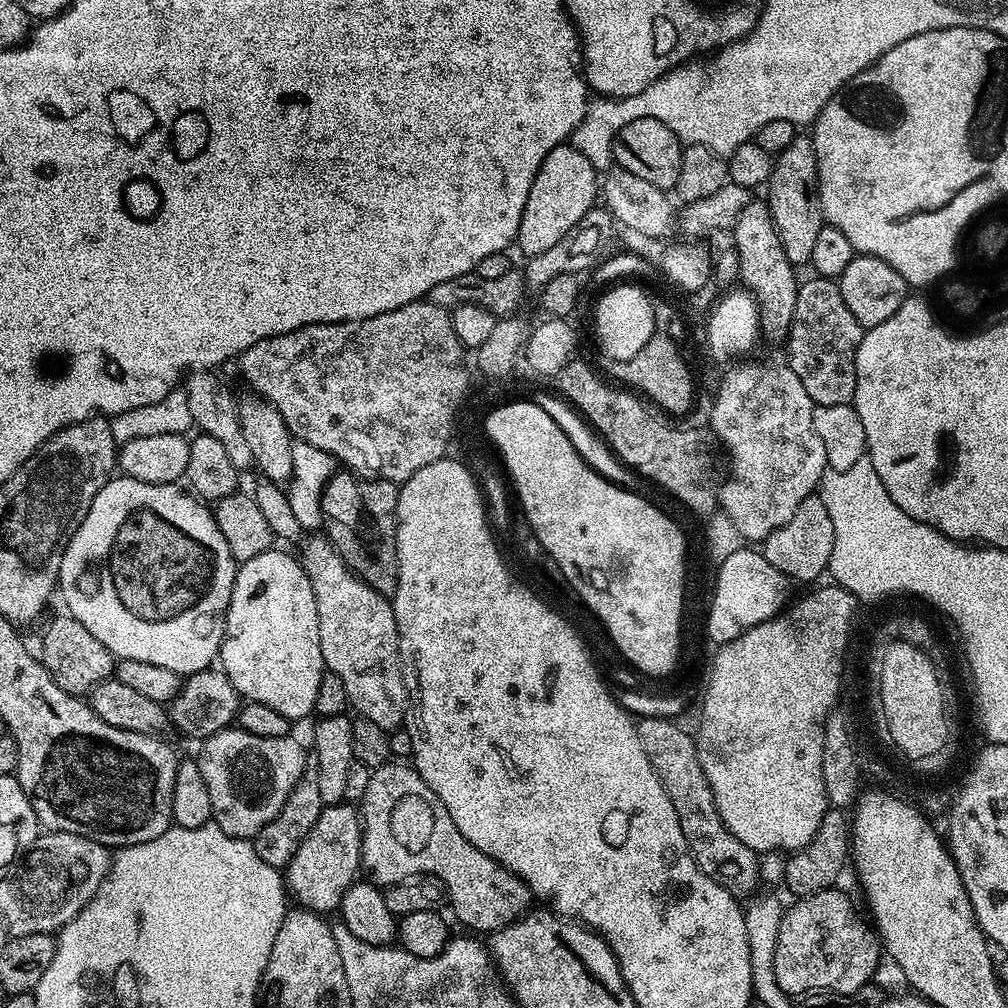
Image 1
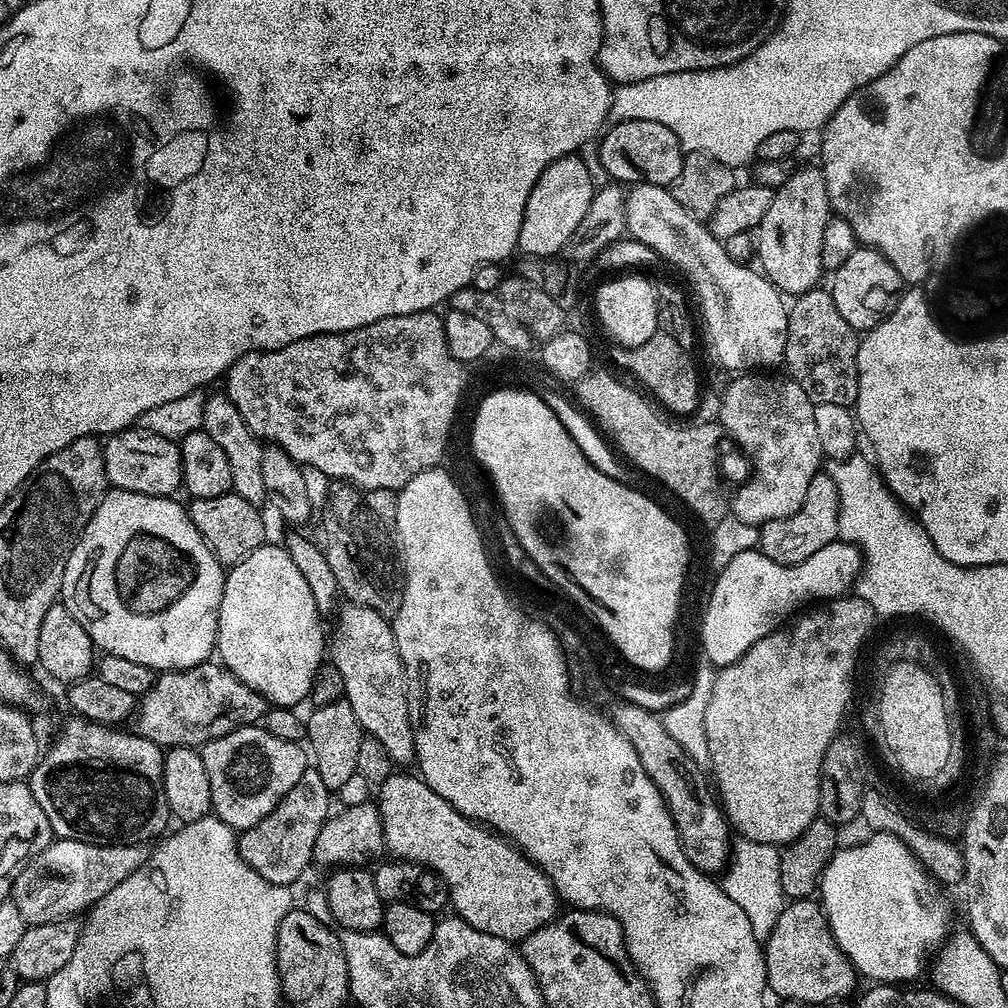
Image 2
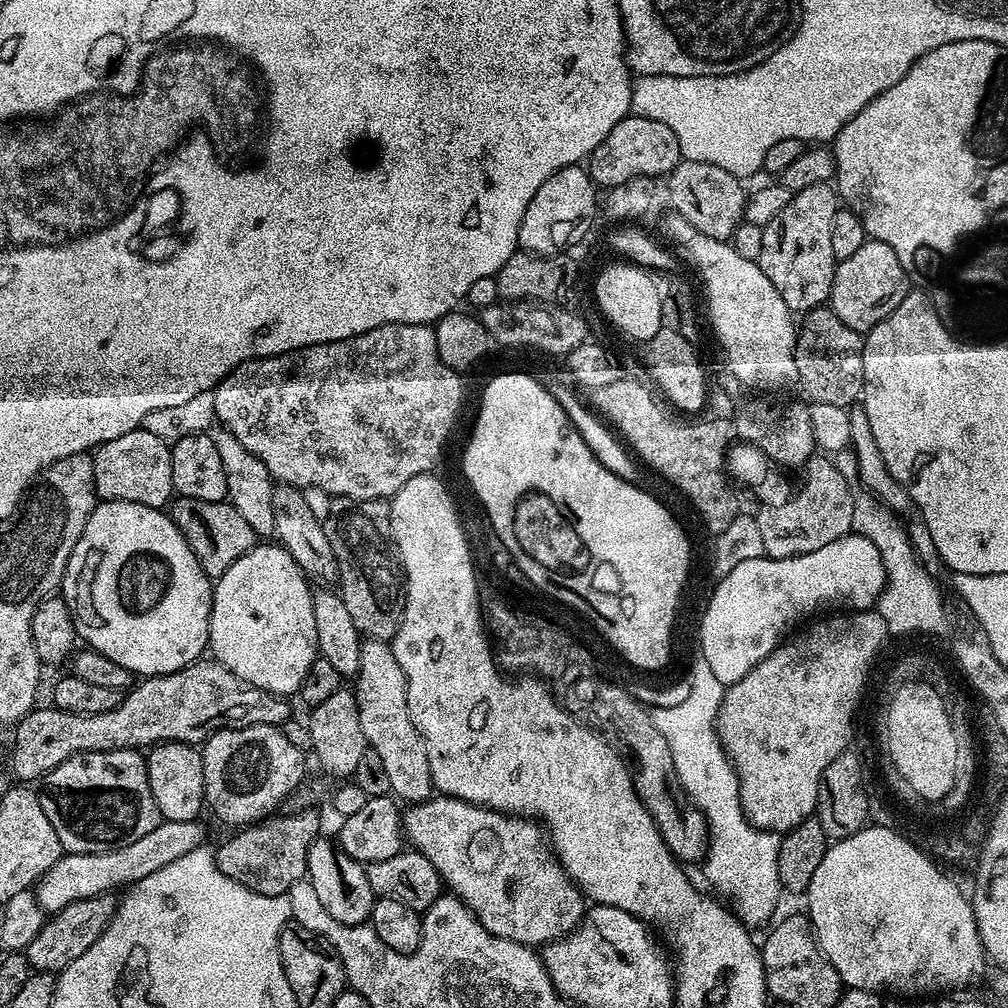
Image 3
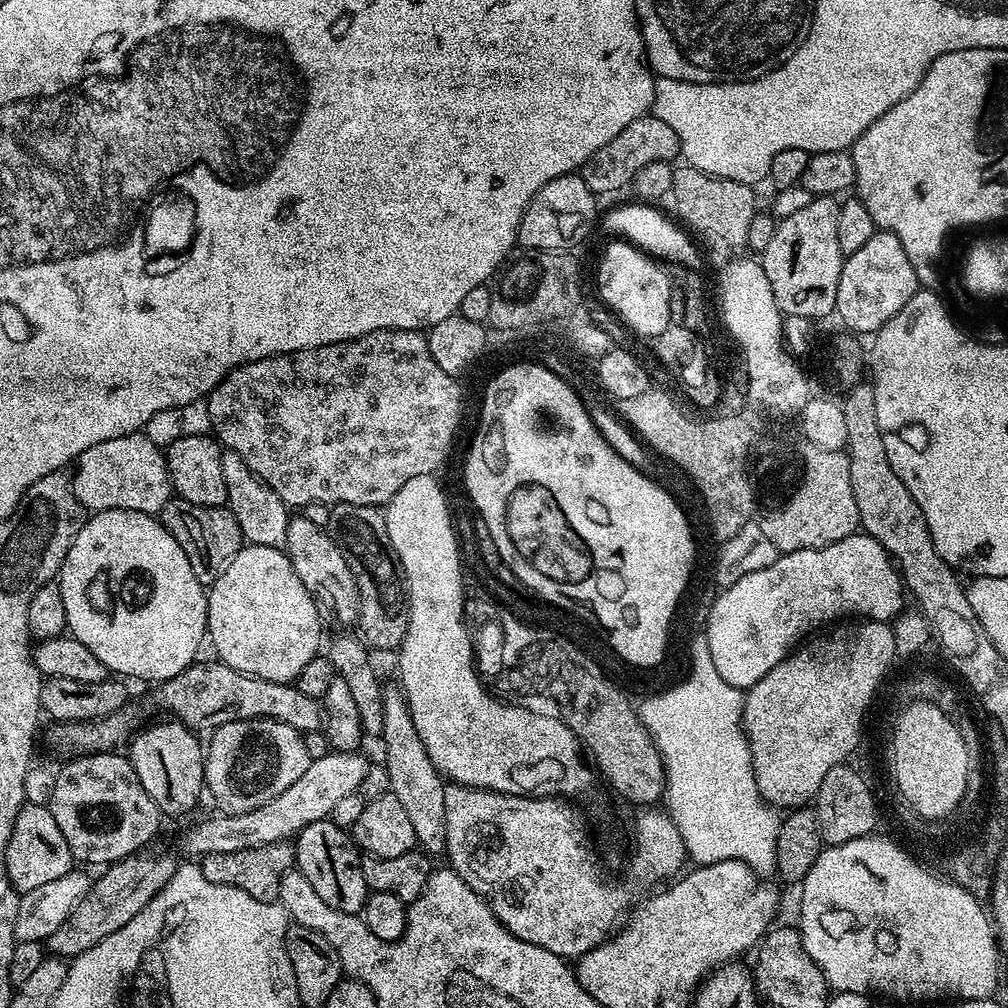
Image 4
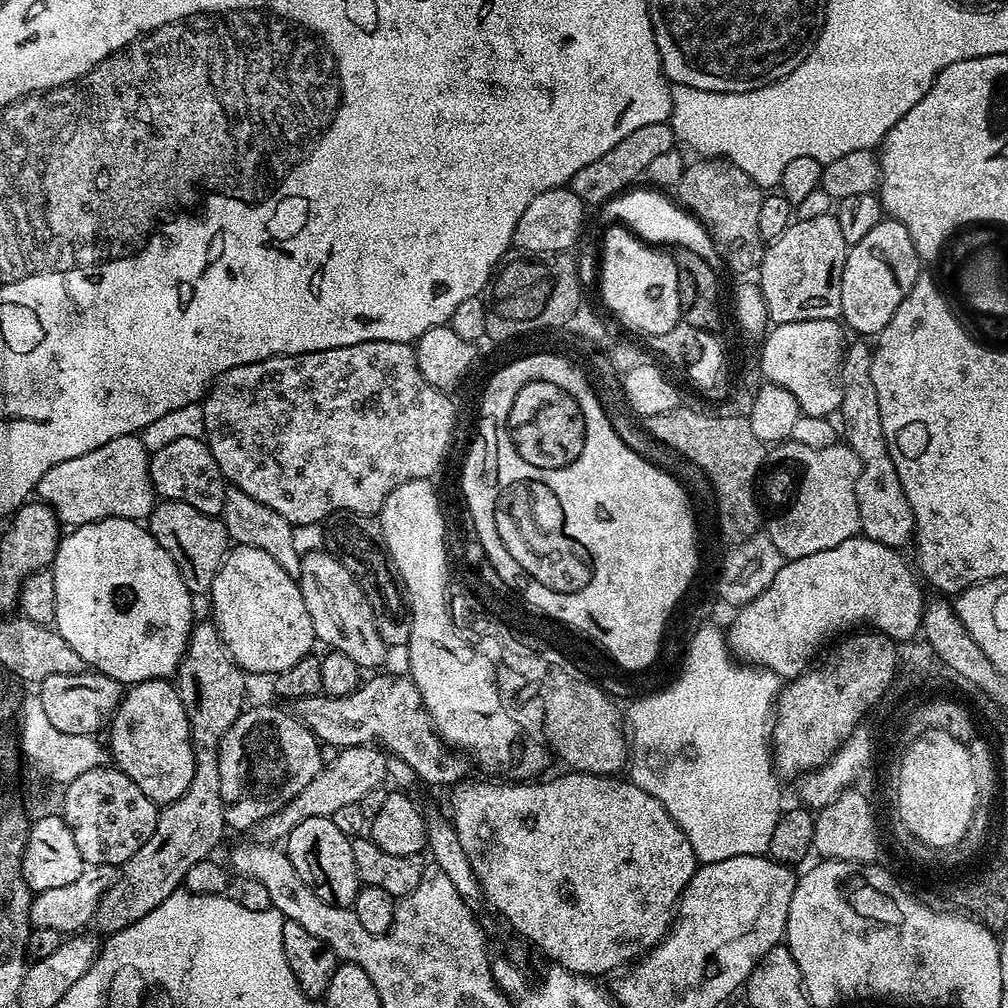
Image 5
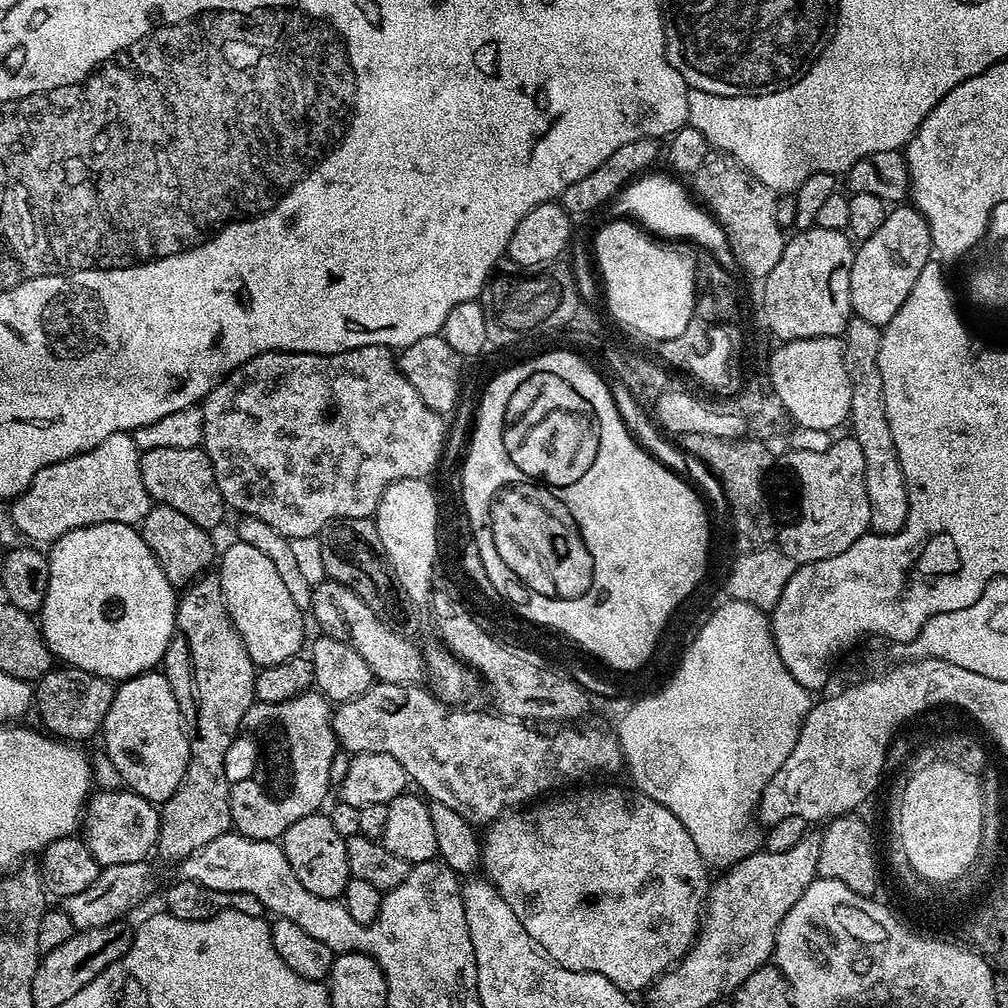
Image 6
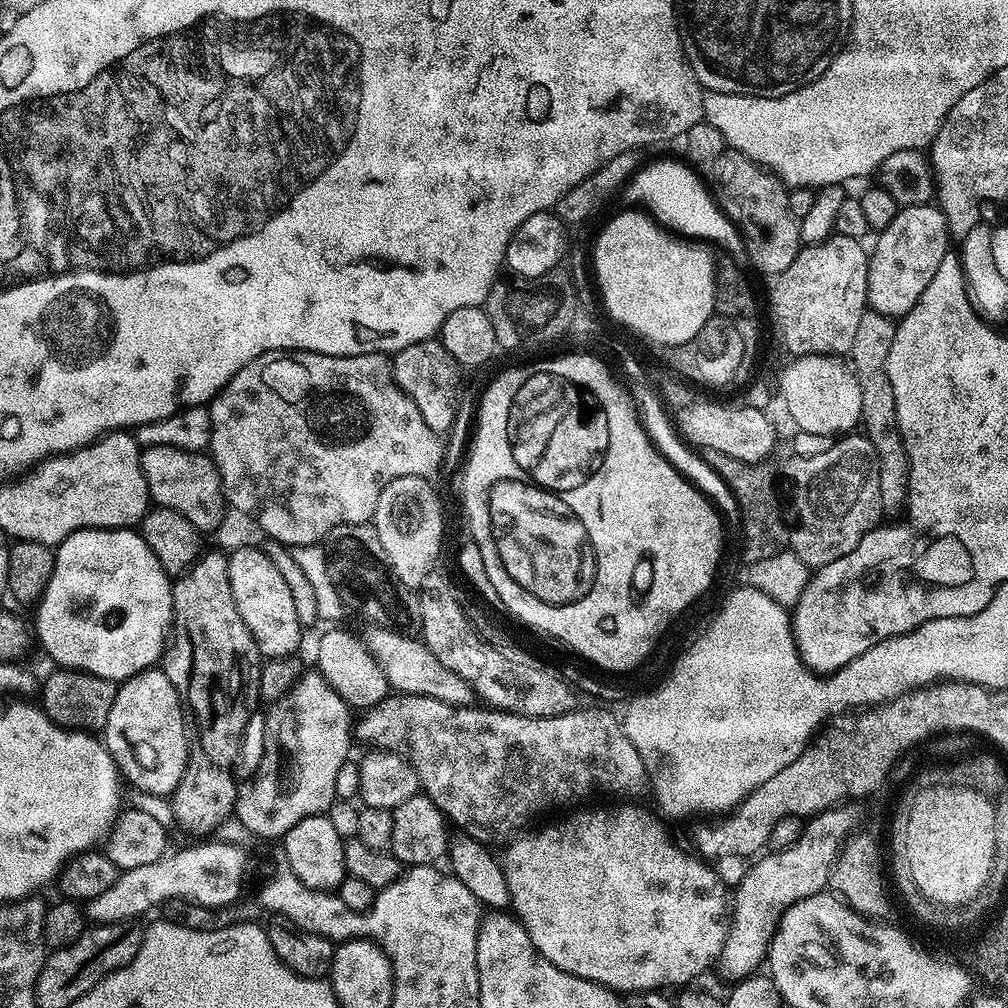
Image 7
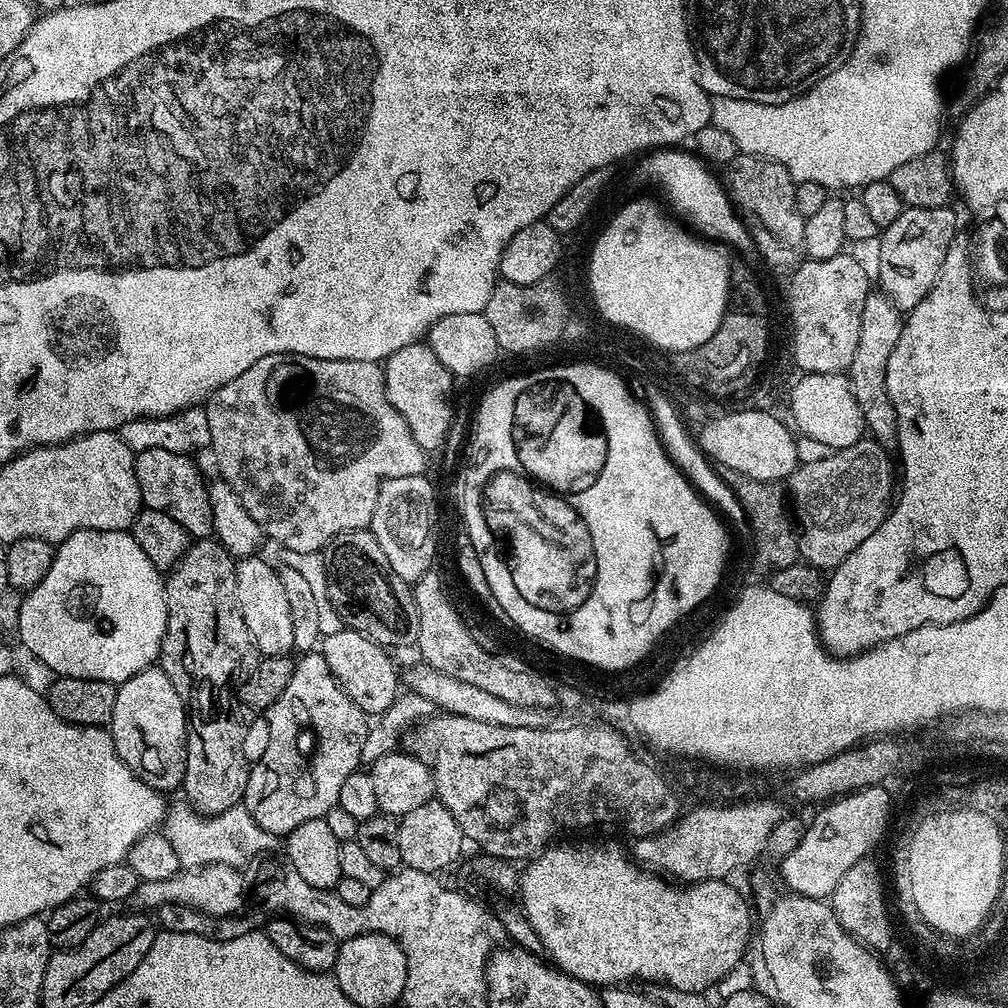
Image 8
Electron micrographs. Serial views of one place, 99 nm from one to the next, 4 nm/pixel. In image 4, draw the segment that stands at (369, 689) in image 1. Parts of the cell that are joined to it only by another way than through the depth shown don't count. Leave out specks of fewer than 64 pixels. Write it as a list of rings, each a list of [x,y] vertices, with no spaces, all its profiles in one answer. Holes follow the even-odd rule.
[[[385,687],[382,692],[383,729],[382,744],[384,744],[383,766],[389,774],[389,786],[394,798],[402,802],[410,823],[414,826],[417,845],[425,853],[438,854],[444,852],[444,790],[445,777],[430,762],[430,754],[426,754],[426,746],[422,738],[418,738],[418,730],[412,721],[408,709],[408,701],[395,687]]]

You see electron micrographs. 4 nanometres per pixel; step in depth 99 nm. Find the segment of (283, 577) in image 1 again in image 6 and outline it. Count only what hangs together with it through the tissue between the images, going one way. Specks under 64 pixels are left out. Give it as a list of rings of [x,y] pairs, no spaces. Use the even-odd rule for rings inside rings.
[[[232,542],[228,549],[223,549],[218,560],[218,575],[224,605],[250,654],[253,665],[263,666],[277,664],[297,655],[304,644],[305,613],[290,598],[278,569],[270,563],[266,554],[254,550],[254,546],[246,546]]]

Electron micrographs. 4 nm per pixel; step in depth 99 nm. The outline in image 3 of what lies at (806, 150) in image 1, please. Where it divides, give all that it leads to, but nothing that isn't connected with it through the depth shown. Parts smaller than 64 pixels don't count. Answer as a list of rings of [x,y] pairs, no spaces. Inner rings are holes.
[[[831,183],[806,186],[804,190],[792,193],[790,202],[786,202],[783,210],[774,214],[770,223],[763,227],[759,266],[765,272],[767,278],[770,278],[770,282],[774,284],[775,289],[778,290],[783,301],[786,302],[786,306],[793,314],[807,314],[813,308],[829,303],[838,263],[834,258],[834,249],[830,247],[833,236],[834,214],[837,207],[838,193]]]

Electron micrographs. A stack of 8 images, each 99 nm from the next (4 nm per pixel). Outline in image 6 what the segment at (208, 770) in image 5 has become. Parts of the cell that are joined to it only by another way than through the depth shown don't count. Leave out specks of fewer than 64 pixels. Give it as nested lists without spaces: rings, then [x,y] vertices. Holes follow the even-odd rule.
[[[205,574],[192,581],[179,593],[176,606],[176,631],[164,651],[162,661],[164,677],[178,698],[180,716],[184,720],[184,732],[188,735],[188,765],[178,790],[159,809],[160,839],[155,851],[164,860],[179,862],[193,856],[202,846],[214,842],[233,827],[230,814],[232,784],[228,780],[228,751],[236,740],[236,731],[244,724],[244,715],[252,709],[256,700],[256,673],[250,654],[224,605],[224,595],[219,575]]]

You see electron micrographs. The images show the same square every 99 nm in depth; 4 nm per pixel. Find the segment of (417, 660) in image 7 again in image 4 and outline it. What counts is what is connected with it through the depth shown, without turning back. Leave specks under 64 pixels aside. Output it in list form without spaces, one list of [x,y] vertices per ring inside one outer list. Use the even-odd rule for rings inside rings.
[[[303,514],[293,515],[288,522],[284,548],[294,566],[294,574],[302,578],[302,586],[315,598],[321,613],[325,617],[333,616],[340,624],[355,625],[360,618],[358,586],[354,574],[350,574],[350,566],[346,566],[346,558],[342,558],[342,550],[338,550],[327,531]]]

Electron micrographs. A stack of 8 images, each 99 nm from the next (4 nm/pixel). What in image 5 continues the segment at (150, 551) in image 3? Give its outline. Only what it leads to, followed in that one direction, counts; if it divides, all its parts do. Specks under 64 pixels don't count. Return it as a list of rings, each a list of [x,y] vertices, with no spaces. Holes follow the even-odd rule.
[[[111,516],[102,518],[98,522],[73,527],[69,532],[72,532],[69,536],[68,533],[61,535],[56,557],[52,559],[50,565],[50,570],[54,574],[54,610],[56,611],[54,627],[56,632],[62,634],[62,638],[66,638],[66,643],[77,652],[78,658],[82,658],[82,662],[89,669],[106,674],[125,686],[140,684],[143,680],[163,680],[171,677],[179,668],[181,658],[184,657],[184,651],[188,645],[188,635],[192,632],[194,623],[194,617],[192,617],[194,594],[186,586],[186,582],[182,582],[182,574],[178,570],[174,558],[170,558],[170,554],[166,554],[166,550],[162,550],[162,546],[158,546],[156,539],[148,533],[147,527],[138,520]]]

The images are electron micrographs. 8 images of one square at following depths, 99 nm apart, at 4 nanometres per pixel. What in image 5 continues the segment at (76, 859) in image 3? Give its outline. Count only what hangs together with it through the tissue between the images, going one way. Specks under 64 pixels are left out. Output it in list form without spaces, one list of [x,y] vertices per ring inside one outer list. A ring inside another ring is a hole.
[[[363,744],[353,748],[340,749],[338,758],[335,758],[334,762],[330,764],[323,765],[314,778],[314,782],[310,782],[310,786],[306,786],[306,790],[302,790],[294,799],[286,802],[286,806],[282,806],[282,810],[270,814],[270,818],[256,824],[255,843],[275,845],[277,842],[283,841],[290,834],[290,830],[294,830],[294,826],[298,826],[298,822],[306,822],[306,818],[332,816],[334,810],[339,810],[341,806],[358,804],[366,794],[370,793],[370,790],[379,788],[385,783],[387,766],[388,756],[379,747]]]

